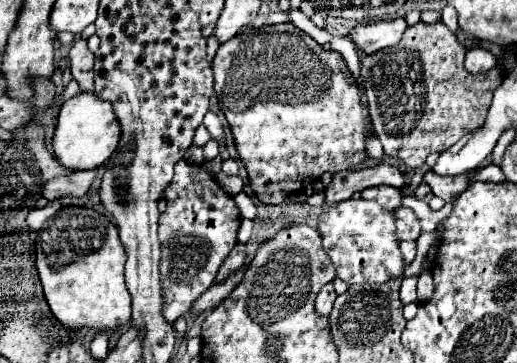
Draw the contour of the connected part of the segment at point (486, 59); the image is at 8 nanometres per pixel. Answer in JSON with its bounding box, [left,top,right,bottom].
[465,47,497,73]

